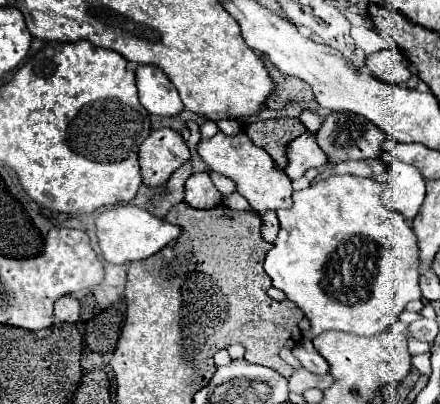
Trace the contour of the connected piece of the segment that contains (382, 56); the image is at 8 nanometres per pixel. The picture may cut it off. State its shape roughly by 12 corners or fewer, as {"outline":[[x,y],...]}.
{"outline":[[398,48],[368,54],[366,66],[378,80],[404,84],[408,60]]}

